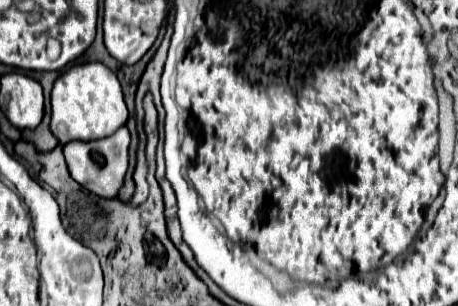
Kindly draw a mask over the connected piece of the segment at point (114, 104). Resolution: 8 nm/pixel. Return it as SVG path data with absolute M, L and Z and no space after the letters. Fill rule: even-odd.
M101 62L75 64L65 70L51 92L51 132L59 144L71 140L99 140L111 136L119 126L127 122L127 106L117 76Z

